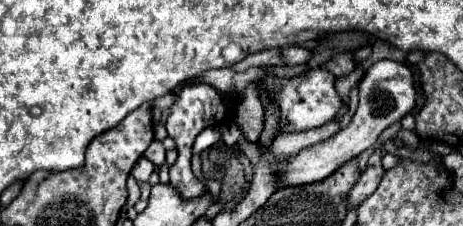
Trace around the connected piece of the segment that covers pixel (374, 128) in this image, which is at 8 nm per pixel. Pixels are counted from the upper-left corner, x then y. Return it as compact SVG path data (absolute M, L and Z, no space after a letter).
M394 60L374 62L368 68L368 72L362 78L358 88L360 88L358 110L354 112L352 122L346 128L342 128L336 136L332 136L324 142L318 142L310 148L304 148L298 154L288 156L286 160L282 160L278 156L270 156L272 160L278 162L276 190L290 188L290 186L304 186L304 184L312 184L312 182L320 182L320 180L328 178L340 166L344 166L346 162L356 158L360 152L364 152L366 148L372 148L376 138L380 136L380 132L386 130L390 124L402 120L402 116L408 114L416 104L416 88L414 88L412 72L404 64L394 62Z

